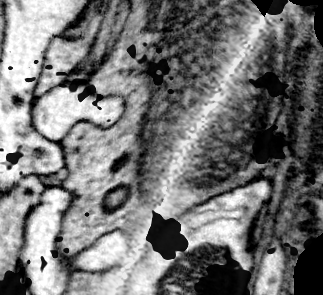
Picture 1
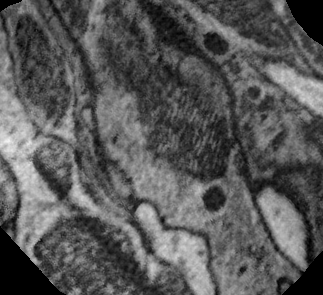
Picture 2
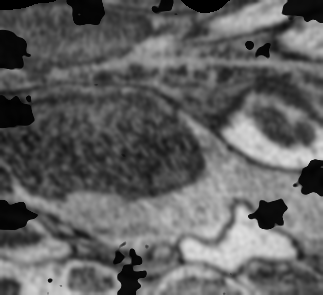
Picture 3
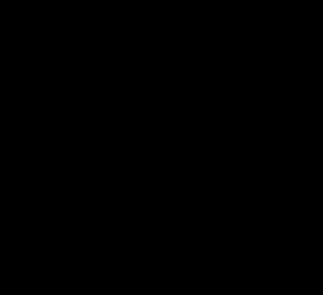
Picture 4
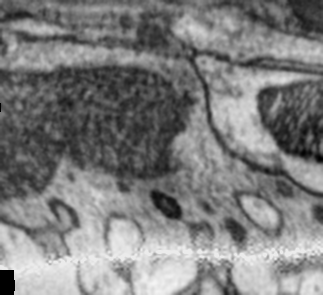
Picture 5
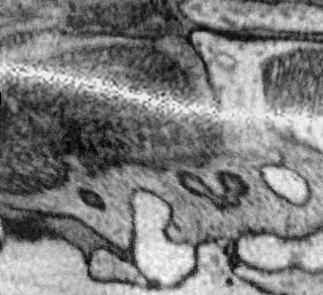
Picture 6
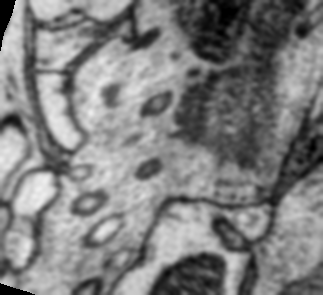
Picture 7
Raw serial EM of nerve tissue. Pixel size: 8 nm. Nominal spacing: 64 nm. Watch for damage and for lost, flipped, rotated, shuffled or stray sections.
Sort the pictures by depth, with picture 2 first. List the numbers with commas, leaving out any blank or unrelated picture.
2, 3, 1, 6, 5, 7

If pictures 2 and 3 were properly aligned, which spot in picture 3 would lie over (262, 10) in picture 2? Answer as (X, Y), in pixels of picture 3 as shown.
(104, 25)

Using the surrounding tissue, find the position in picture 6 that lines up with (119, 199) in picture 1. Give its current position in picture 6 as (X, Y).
(234, 180)

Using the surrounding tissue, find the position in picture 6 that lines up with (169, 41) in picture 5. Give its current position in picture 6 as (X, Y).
(165, 15)

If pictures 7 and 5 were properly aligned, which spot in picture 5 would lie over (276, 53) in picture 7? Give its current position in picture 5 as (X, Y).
(46, 82)

